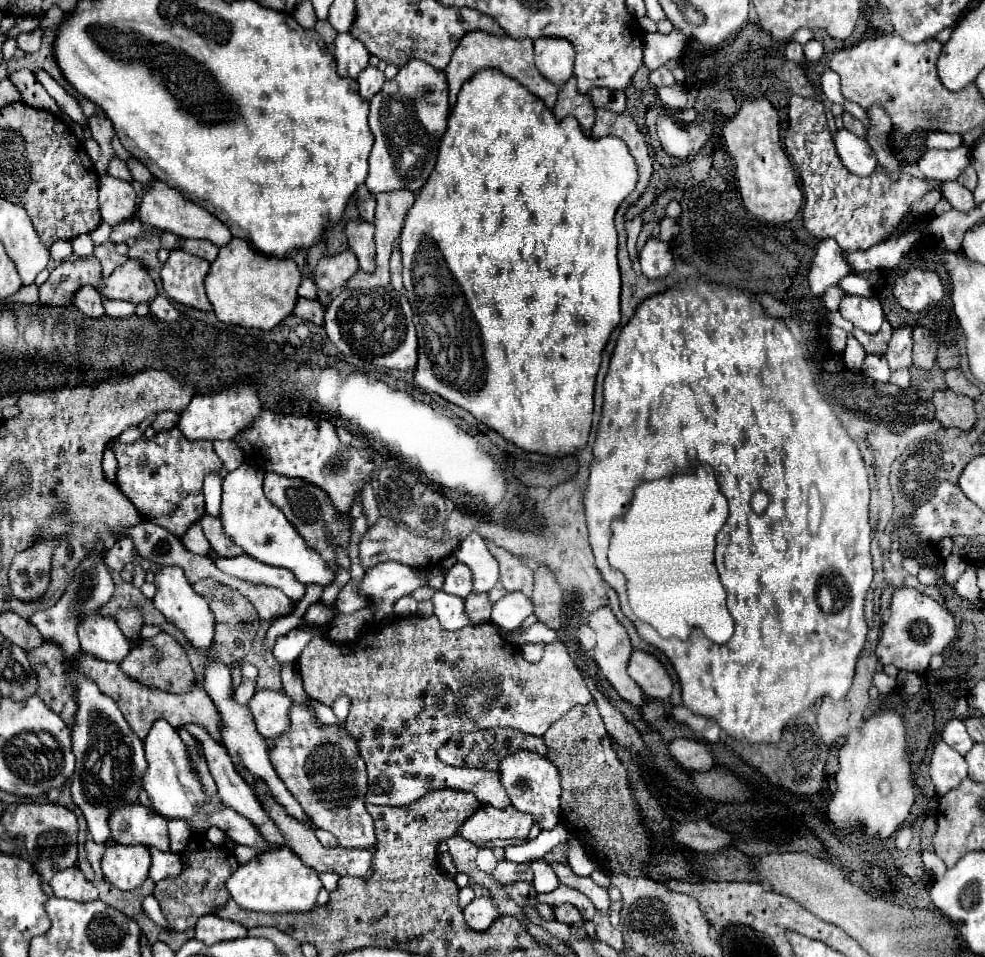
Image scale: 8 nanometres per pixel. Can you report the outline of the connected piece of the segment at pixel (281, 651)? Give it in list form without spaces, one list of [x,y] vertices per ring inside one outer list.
[[[291,629],[287,635],[279,637],[275,641],[275,647],[273,647],[273,655],[279,663],[293,663],[297,661],[299,653],[303,651],[303,647],[311,641],[311,637],[315,637],[315,631],[313,629]]]

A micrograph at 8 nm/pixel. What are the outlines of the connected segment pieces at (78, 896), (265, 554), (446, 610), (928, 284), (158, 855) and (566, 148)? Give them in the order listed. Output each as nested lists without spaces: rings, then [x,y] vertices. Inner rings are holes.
[[[71,867],[65,871],[55,873],[55,877],[49,881],[53,895],[63,899],[75,899],[75,901],[95,901],[99,897],[97,887],[87,881],[79,867]]]
[[[243,463],[235,471],[223,477],[223,503],[221,503],[221,521],[225,533],[239,545],[249,557],[273,567],[283,567],[295,573],[295,579],[303,585],[321,585],[329,587],[335,583],[335,571],[321,557],[319,551],[305,545],[303,537],[287,521],[281,509],[277,509],[263,493],[263,471],[253,465]]]
[[[437,591],[431,601],[435,605],[435,617],[439,619],[443,629],[455,631],[455,629],[463,629],[467,625],[475,625],[471,619],[467,619],[465,601],[461,597]]]
[[[914,268],[896,278],[893,294],[903,308],[910,312],[920,313],[943,298],[943,288],[941,279],[936,272]],[[903,281],[917,281],[917,285],[907,284],[912,282]]]
[[[151,849],[151,869],[149,869],[149,879],[153,883],[159,883],[167,877],[177,877],[181,873],[181,857],[171,851],[159,851]]]
[[[491,69],[475,73],[475,77],[471,77],[459,93],[457,105],[449,115],[447,131],[439,145],[437,165],[423,189],[415,195],[415,203],[409,209],[401,231],[403,281],[419,337],[419,361],[413,371],[415,385],[463,407],[477,421],[485,423],[489,429],[497,431],[521,449],[529,449],[531,453],[565,457],[583,449],[591,431],[593,391],[601,365],[601,351],[621,319],[621,275],[617,265],[617,231],[613,217],[623,199],[633,191],[635,183],[635,161],[619,137],[607,135],[603,139],[591,139],[579,129],[575,117],[567,117],[559,123],[553,111],[547,109],[537,97],[531,97],[531,93],[527,93],[527,89],[523,89],[523,85],[515,79]]]

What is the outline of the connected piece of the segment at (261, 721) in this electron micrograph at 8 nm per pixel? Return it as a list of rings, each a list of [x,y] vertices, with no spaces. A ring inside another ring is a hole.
[[[257,689],[249,701],[249,709],[255,717],[259,733],[269,741],[289,729],[291,699],[283,691]]]

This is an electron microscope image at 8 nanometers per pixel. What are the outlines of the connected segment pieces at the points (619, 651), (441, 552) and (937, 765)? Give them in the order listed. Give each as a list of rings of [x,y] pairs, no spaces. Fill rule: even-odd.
[[[601,607],[601,609],[597,609],[595,613],[591,613],[591,615],[589,615],[589,627],[591,627],[591,629],[595,631],[595,635],[597,635],[597,645],[595,645],[595,649],[593,649],[593,659],[595,659],[595,663],[597,663],[597,667],[599,667],[599,671],[601,671],[601,675],[615,687],[615,691],[617,691],[625,701],[629,701],[629,703],[635,705],[635,707],[641,707],[645,695],[643,695],[641,687],[627,675],[627,663],[629,663],[629,657],[631,657],[631,651],[633,651],[631,641],[629,641],[629,635],[627,635],[627,629],[615,619],[615,615],[611,613],[609,607]]]
[[[381,517],[375,527],[371,527],[361,545],[359,545],[359,555],[361,555],[361,565],[363,569],[369,569],[371,565],[383,563],[383,561],[397,561],[397,563],[405,563],[411,567],[425,567],[425,565],[435,565],[441,559],[445,559],[447,555],[451,555],[457,549],[459,541],[455,539],[447,539],[447,541],[431,541],[425,537],[415,535],[413,531],[409,531],[407,527],[401,527],[397,523],[393,523],[387,517]]]
[[[939,741],[931,757],[929,773],[937,787],[937,793],[945,795],[949,789],[959,785],[967,777],[965,757],[959,755],[955,749],[951,749],[947,743]]]

